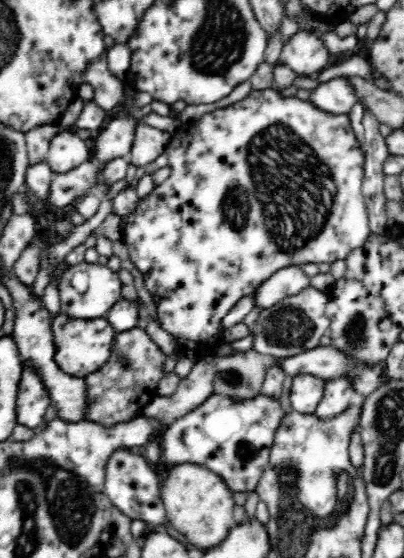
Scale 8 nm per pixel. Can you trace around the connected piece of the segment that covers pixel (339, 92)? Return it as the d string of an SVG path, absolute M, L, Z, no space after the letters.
M341 76L321 83L318 88L313 90L309 102L316 105L318 109L331 114L349 115L359 100L350 80Z

